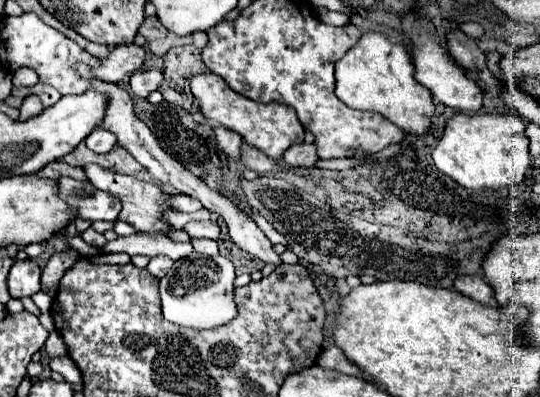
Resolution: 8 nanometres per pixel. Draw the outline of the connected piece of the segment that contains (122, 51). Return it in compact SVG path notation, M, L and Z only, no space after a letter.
M117 45L99 67L89 67L85 63L77 65L83 79L99 79L105 83L119 83L123 77L133 75L145 61L145 51L139 45Z

